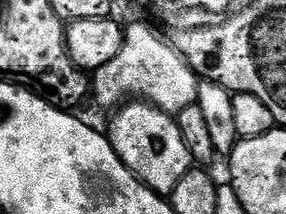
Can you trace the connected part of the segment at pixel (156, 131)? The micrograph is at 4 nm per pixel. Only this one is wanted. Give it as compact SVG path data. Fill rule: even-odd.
M126 102L112 116L107 135L118 158L152 192L167 194L175 190L175 182L179 182L191 167L189 151L187 146L183 146L183 134L179 134L176 119L162 108L154 108L144 102Z

